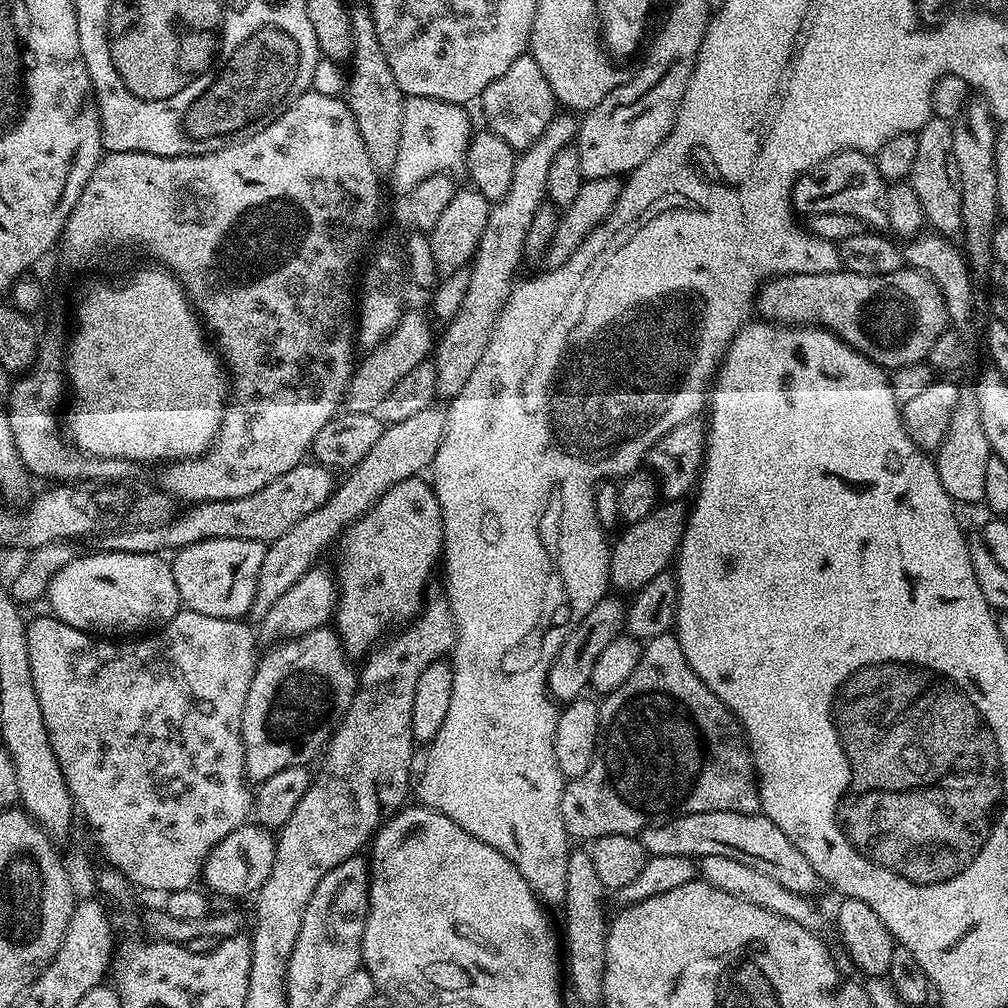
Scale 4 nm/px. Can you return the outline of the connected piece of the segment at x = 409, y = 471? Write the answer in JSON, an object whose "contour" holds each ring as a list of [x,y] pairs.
{"contour":[[[433,406],[413,414],[397,424],[389,424],[384,433],[370,446],[370,454],[362,458],[362,462],[347,473],[344,481],[335,485],[332,497],[318,510],[306,514],[302,522],[294,522],[282,538],[271,541],[264,549],[262,570],[258,570],[258,586],[254,594],[252,611],[253,621],[259,622],[270,614],[274,602],[286,594],[303,576],[317,563],[316,555],[323,548],[328,548],[339,541],[343,532],[352,527],[365,512],[369,512],[376,505],[380,496],[386,494],[398,482],[419,477],[423,470],[431,469],[434,454],[438,454],[438,446],[444,437],[444,422],[446,419],[443,411]]]}

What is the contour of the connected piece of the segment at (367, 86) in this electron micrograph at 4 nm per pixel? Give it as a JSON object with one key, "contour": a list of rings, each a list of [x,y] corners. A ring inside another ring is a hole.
{"contour":[[[367,3],[352,4],[350,8],[350,38],[352,39],[351,70],[346,76],[346,103],[350,114],[354,114],[354,122],[358,122],[358,134],[362,134],[362,146],[366,146],[366,154],[370,154],[370,162],[374,164],[377,174],[391,173],[394,162],[398,158],[398,142],[402,138],[402,118],[404,117],[404,91],[394,82],[394,73],[390,70],[390,62],[386,62],[386,54],[382,54],[382,42],[378,42],[378,30],[374,30],[372,9]]]}

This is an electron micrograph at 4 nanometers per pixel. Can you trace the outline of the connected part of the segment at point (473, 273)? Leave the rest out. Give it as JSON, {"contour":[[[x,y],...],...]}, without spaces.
{"contour":[[[575,115],[553,116],[546,130],[542,130],[538,142],[517,155],[514,178],[510,182],[510,190],[506,190],[506,198],[491,205],[486,230],[482,230],[476,255],[470,263],[470,286],[466,290],[466,298],[462,298],[458,314],[454,314],[454,318],[443,325],[444,333],[441,336],[439,333],[434,344],[434,363],[438,374],[436,395],[441,401],[452,401],[462,386],[470,382],[470,374],[474,374],[474,366],[478,366],[496,328],[496,320],[513,290],[520,260],[525,259],[526,230],[530,230],[534,214],[538,214],[546,202],[550,162],[554,162],[554,154],[558,154],[558,150],[569,147],[575,141],[577,131],[578,120]]]}

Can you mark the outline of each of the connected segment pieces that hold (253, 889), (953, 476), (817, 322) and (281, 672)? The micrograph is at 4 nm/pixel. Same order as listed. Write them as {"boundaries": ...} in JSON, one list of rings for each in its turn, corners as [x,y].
{"boundaries":[[[[255,822],[243,824],[234,834],[230,834],[222,842],[218,842],[218,846],[214,846],[214,850],[204,860],[203,887],[209,893],[217,892],[220,896],[249,895],[248,897],[251,897],[260,891],[266,878],[270,878],[275,853],[276,836],[269,829]]],[[[962,402],[954,410],[954,418],[948,427],[946,438],[934,453],[938,478],[957,505],[980,504],[986,494],[986,462],[992,457],[992,447],[986,442],[986,430],[982,430],[982,418],[975,403]]],[[[911,266],[900,268],[894,274],[878,274],[871,276],[870,274],[854,274],[847,270],[839,272],[831,272],[830,274],[790,274],[789,276],[778,276],[771,280],[764,281],[760,286],[759,292],[756,294],[754,301],[754,308],[757,313],[761,312],[765,321],[782,324],[785,326],[815,326],[817,328],[824,328],[828,332],[833,332],[839,340],[845,340],[850,347],[858,350],[866,359],[873,360],[875,364],[879,364],[885,370],[895,370],[897,368],[904,368],[908,364],[918,364],[929,359],[931,354],[931,347],[943,332],[949,331],[950,321],[948,319],[948,311],[944,305],[942,294],[938,290],[935,282],[928,277],[928,273]]],[[[331,627],[316,628],[312,632],[307,632],[305,636],[295,636],[292,640],[285,640],[277,643],[268,653],[259,657],[256,665],[256,673],[252,675],[250,690],[246,694],[246,706],[242,710],[242,742],[244,743],[244,774],[249,781],[259,782],[278,774],[278,770],[286,770],[290,766],[308,766],[311,760],[321,755],[325,751],[326,745],[331,740],[336,729],[340,727],[340,721],[350,710],[352,699],[356,696],[358,687],[358,672],[351,668],[350,658],[344,652],[344,647],[340,645],[340,637],[336,635]]]]}

